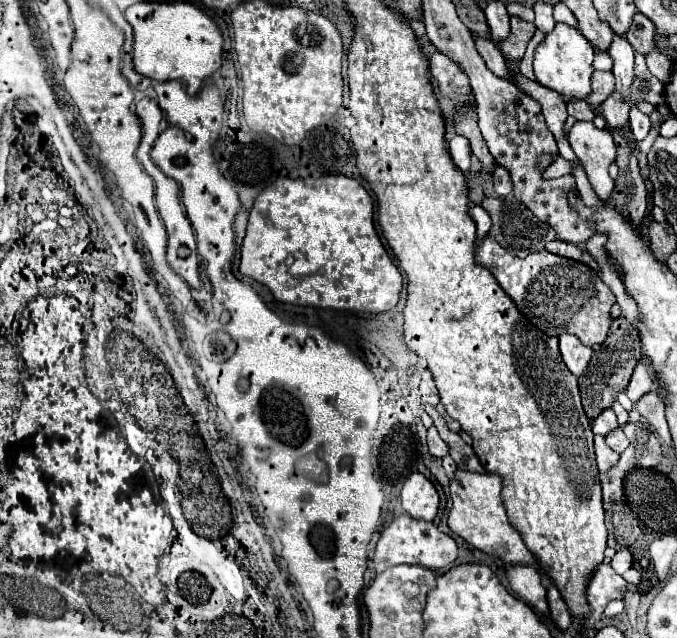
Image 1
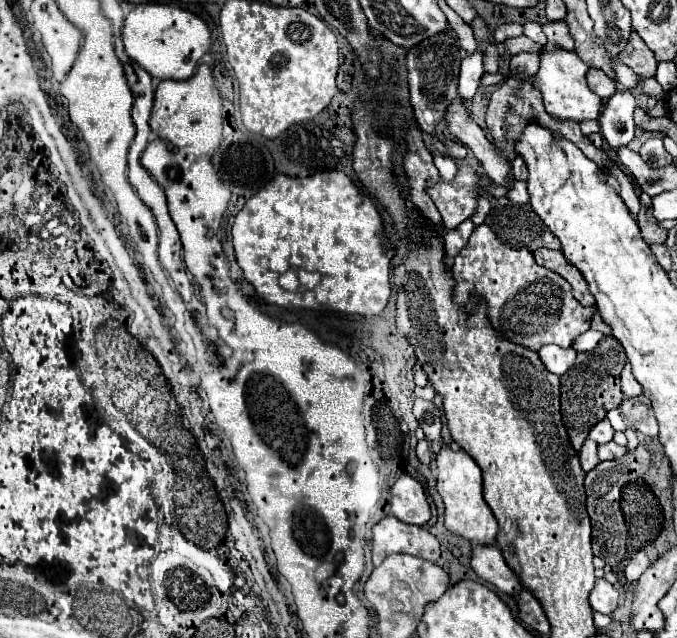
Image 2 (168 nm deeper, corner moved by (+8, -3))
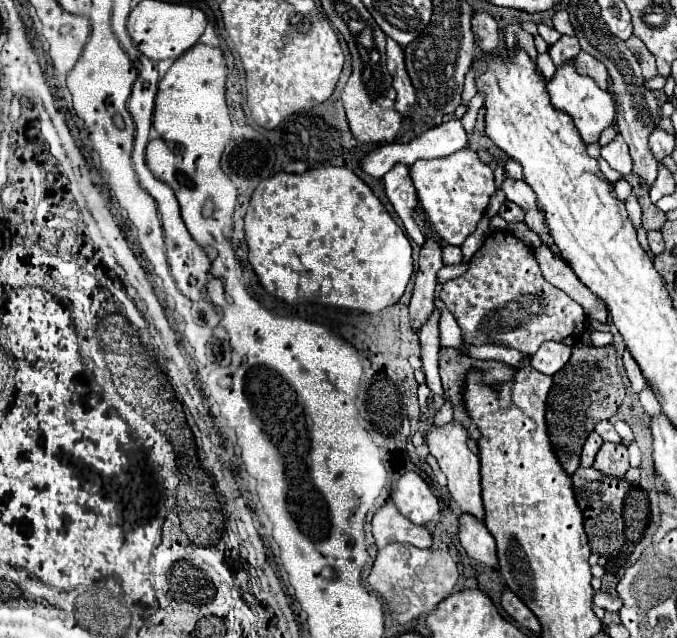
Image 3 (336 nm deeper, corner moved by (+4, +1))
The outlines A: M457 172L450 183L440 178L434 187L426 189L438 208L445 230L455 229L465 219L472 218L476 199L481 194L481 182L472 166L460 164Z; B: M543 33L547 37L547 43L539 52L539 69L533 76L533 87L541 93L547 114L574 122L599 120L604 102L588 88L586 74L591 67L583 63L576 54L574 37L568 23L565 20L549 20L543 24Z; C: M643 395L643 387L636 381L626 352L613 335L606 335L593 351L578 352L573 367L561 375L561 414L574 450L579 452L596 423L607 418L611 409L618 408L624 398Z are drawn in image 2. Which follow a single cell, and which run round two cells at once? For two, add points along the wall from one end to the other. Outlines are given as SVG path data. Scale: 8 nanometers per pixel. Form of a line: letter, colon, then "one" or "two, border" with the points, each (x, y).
A: one
B: two, border (574, 50), (556, 46), (552, 50), (542, 51)
C: two, border (626, 361), (620, 372), (620, 389), (624, 397)

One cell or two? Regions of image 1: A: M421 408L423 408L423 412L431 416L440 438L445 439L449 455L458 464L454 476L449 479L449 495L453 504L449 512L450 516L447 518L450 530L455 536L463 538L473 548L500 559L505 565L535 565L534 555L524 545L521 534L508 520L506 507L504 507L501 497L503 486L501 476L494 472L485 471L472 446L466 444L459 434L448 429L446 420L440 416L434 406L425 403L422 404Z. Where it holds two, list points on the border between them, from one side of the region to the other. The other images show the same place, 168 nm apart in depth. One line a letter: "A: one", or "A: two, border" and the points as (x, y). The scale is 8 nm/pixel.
A: two, border (458, 468), (479, 472), (485, 471)

